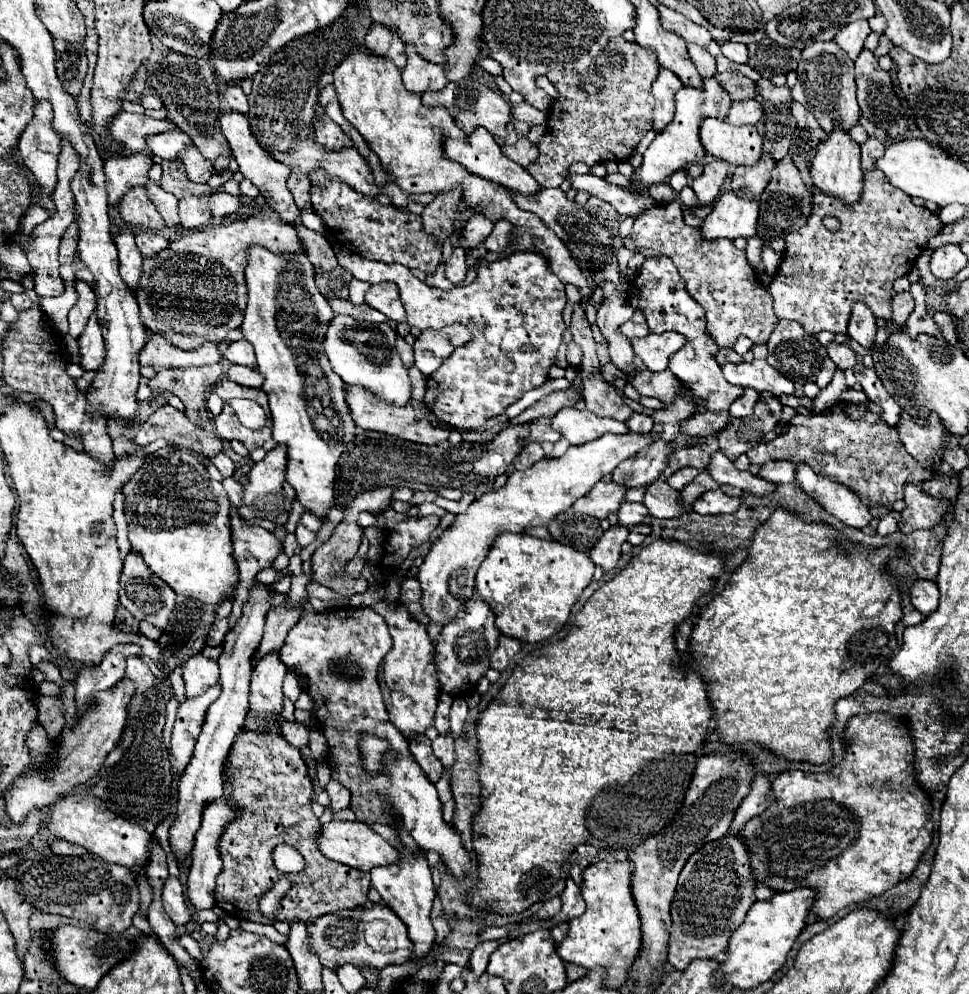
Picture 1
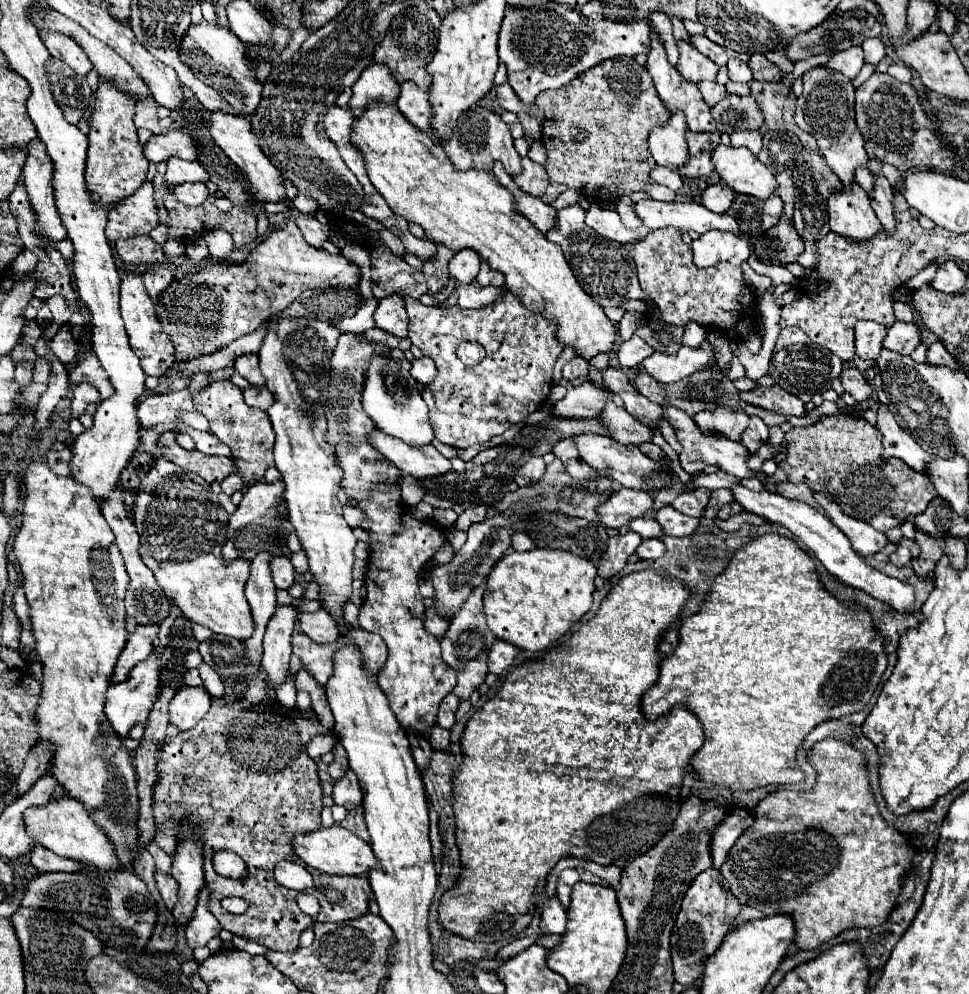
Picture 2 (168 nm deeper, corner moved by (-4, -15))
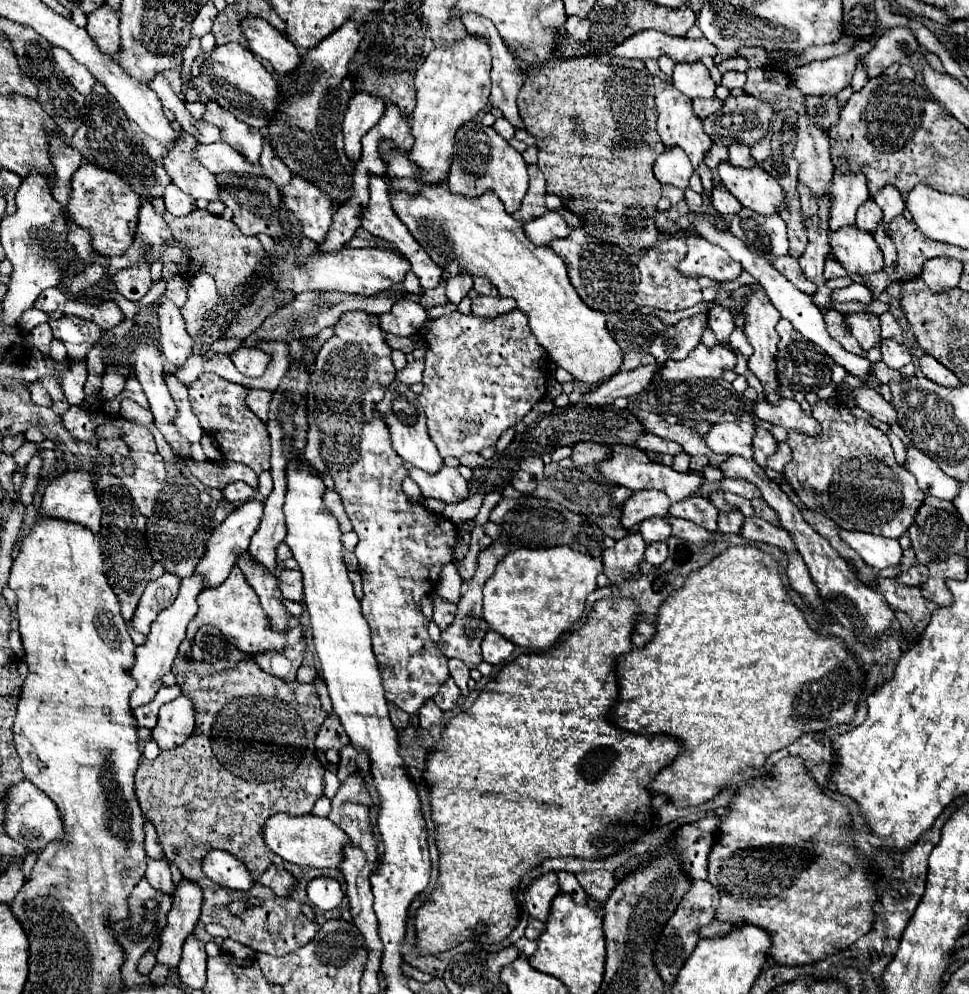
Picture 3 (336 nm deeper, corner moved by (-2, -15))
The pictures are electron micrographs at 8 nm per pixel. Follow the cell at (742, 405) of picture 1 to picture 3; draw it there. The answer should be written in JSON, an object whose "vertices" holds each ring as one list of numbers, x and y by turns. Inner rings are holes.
{"vertices":[[758,427,756,435,754,435,754,445,752,447,754,447,754,461,762,469,766,469,766,457,774,455,774,451,776,451,776,441,774,441,772,433,762,429,762,427]]}

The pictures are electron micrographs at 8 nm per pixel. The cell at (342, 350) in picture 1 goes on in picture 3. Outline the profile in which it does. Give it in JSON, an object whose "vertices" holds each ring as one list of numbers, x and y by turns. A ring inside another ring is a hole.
{"vertices":[[394,381,390,385,390,391,384,393,384,399,378,405,380,415,386,417,386,423,390,427,390,435,392,435,392,447,396,449,396,453,406,461,412,463,414,467,428,471,428,473,436,473,440,471,440,467,444,465,442,457,436,451,436,445,432,443,428,431,426,431,426,417,424,417,424,409,418,403,416,395,410,391,408,385,400,385,398,381]]}

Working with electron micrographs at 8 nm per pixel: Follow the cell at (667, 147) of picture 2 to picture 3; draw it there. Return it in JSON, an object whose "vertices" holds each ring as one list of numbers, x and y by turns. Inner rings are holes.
{"vertices":[[678,147,666,149,662,155,658,155,658,159,654,163,654,177,662,185,672,185,682,191,688,187,692,173,694,173,694,169,690,165,690,159]]}

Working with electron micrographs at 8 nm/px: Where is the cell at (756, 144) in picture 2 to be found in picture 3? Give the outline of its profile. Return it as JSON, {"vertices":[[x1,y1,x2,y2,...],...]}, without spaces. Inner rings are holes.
{"vertices":[[734,143,730,147,730,163,734,167,754,167,754,159,750,155,750,147,744,147,740,143]]}

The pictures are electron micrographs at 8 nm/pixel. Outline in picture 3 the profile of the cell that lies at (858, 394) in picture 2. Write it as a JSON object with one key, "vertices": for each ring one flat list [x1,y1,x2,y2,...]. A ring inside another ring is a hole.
{"vertices":[[864,385,862,389,856,389,856,403,858,403,860,409,868,411,878,421,884,421,888,425,892,425,892,423,898,421,896,409,880,393,876,393,868,385]]}

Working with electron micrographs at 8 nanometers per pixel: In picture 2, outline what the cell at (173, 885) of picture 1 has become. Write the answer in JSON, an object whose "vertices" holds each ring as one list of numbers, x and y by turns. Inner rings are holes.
{"vertices":[[156,871,156,887,166,903,166,909,172,913,174,909,174,903,176,903,176,889,178,889,178,883,172,879,172,875,162,875,160,871]]}

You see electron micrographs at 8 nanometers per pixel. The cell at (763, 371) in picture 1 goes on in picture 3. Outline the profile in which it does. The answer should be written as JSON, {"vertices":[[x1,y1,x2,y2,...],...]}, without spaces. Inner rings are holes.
{"vertices":[[780,399,780,403,776,407,772,407,766,401,760,401,756,405,754,413,762,421,780,425,786,431,798,431,804,435,820,435,820,423,816,423,816,419,812,415,802,411,802,407,790,399]]}

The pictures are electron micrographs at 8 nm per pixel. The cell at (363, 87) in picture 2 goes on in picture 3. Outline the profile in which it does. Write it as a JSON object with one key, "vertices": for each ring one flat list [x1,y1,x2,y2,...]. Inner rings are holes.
{"vertices":[[358,93,350,99,342,133,344,133,344,151,348,153,348,159,358,161,360,159,360,139,378,123,386,109,386,103,376,99,370,93]]}

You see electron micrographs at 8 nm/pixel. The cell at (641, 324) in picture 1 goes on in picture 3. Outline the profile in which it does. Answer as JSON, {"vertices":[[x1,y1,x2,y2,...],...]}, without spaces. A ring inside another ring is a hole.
{"vertices":[[626,351,624,359,622,359,622,369,630,371,630,369,636,369,640,365,650,365,650,363,656,363,656,359,650,353,646,353,646,351]]}

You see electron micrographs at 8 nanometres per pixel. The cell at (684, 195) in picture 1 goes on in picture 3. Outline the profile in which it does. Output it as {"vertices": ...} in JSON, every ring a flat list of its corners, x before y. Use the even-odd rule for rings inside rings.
{"vertices":[[698,215,696,223,694,223,694,229,696,229,704,239,708,239,710,243,716,243,716,245,724,247,724,249,728,251,728,255,730,255,734,261,738,261,738,263,744,267,744,271,748,271,748,273,756,279,756,283,766,291,768,299,770,299,772,305,782,313,782,317,788,319,788,321,794,325,794,329,796,329,798,333,802,333,808,341,820,345,820,347,834,359,834,363,842,365,850,375,856,375,856,377,860,377,860,379,866,379,866,377,872,373,872,363,870,363,864,355,848,353,840,343,836,343,836,341,828,335,826,323,824,323,824,317,822,317,822,311,812,303,812,297,810,297,810,295,804,295,802,291,798,291,798,289,796,289,788,279,784,279,762,255,758,255,756,251,748,249,748,247,746,247,740,239,736,239,730,231,720,231,720,229,712,223,712,219,710,219,708,215]]}

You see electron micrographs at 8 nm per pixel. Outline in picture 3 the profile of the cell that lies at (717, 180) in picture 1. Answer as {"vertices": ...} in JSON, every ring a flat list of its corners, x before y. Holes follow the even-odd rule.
{"vertices":[[716,185,716,187,712,189,710,201,712,201,712,207,714,207,720,215,734,215,736,211,742,209,740,201,738,201,724,185]]}

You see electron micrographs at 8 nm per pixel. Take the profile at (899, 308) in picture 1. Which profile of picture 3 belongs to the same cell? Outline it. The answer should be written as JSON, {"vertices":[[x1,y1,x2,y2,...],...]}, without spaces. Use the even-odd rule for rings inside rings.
{"vertices":[[884,339,882,345,882,361,890,367,890,369,902,369,904,365,908,365,912,361,910,357,910,349,906,345,896,343,894,339]]}

